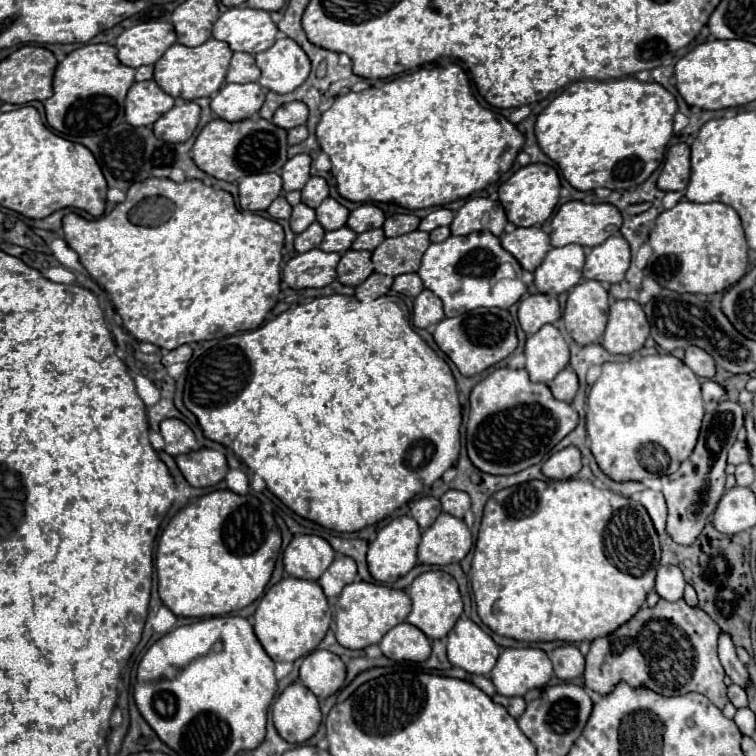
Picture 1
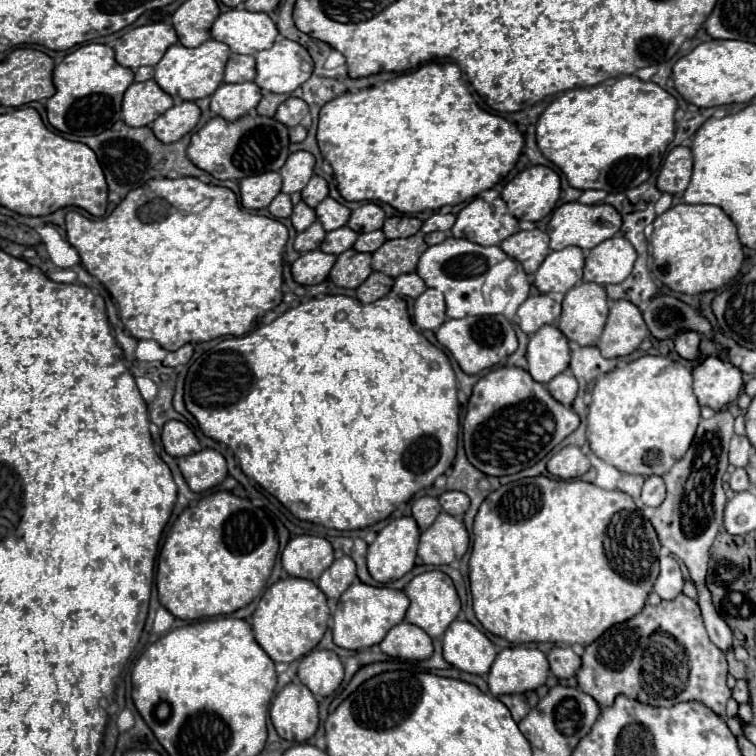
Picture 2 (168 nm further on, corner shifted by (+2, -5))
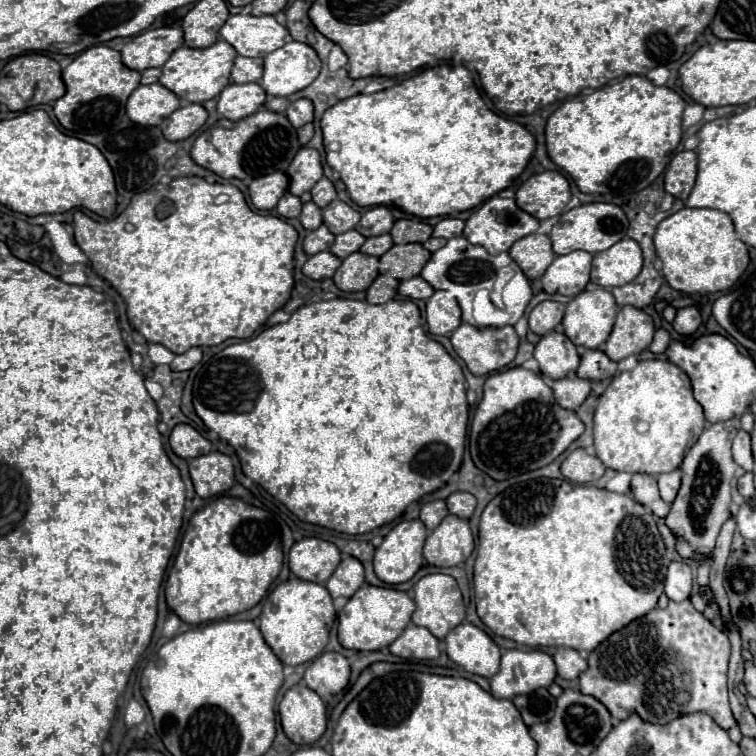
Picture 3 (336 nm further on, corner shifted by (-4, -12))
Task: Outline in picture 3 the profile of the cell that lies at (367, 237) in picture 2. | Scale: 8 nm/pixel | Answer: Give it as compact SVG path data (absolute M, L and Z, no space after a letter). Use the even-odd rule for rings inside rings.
M381 234L381 236L367 238L365 244L361 246L361 252L363 254L371 254L371 256L383 256L391 246L393 246L391 236L389 234Z

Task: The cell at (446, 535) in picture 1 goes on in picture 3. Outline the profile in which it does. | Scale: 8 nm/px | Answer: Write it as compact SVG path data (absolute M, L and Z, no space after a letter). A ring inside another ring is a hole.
M449 514L427 536L423 556L431 566L449 568L449 566L463 564L471 556L473 548L475 542L467 520Z

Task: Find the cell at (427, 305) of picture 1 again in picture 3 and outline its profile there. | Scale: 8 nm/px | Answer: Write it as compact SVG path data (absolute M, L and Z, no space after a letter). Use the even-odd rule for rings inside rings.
M437 290L429 300L425 308L427 316L427 328L435 336L451 334L461 324L461 310L455 298L449 296L445 290Z

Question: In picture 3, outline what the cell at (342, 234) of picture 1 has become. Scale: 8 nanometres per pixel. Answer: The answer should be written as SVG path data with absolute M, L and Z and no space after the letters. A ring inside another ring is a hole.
M349 230L349 232L343 232L335 238L333 246L331 246L331 252L337 256L337 258L347 258L349 254L357 252L365 242L365 236L361 236L357 230Z

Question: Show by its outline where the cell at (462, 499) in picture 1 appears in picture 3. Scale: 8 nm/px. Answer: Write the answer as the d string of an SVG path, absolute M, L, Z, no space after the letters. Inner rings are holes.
M455 492L447 498L447 508L451 514L467 520L475 510L475 496L469 492Z

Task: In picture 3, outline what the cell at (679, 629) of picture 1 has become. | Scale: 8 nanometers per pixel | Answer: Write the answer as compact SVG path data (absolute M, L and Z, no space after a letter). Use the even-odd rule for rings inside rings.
M689 600L669 602L665 610L655 608L601 642L587 658L589 668L579 676L579 686L583 694L589 694L605 704L605 708L617 720L625 720L629 714L635 712L647 722L667 724L683 714L707 712L721 728L729 730L737 724L727 698L729 656L731 644L725 632L721 632L713 622L697 612Z

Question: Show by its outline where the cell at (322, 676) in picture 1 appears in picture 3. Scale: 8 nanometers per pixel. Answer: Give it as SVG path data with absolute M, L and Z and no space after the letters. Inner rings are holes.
M323 652L309 664L303 682L321 698L339 694L349 684L349 662L337 652Z

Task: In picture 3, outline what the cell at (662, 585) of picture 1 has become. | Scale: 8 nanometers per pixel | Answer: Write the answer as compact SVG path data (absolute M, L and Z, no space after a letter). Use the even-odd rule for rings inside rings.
M671 562L665 578L665 594L673 602L687 600L693 588L693 572L685 562Z

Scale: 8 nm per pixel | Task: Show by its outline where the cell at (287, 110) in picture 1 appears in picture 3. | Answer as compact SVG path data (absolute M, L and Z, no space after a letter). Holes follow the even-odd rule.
M307 98L295 100L293 104L289 104L285 116L289 118L289 122L295 128L301 128L301 126L313 122L313 104L311 104L311 100L307 100Z

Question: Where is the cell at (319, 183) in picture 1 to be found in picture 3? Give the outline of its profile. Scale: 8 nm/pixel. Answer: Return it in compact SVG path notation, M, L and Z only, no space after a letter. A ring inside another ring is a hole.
M321 178L313 190L311 190L311 196L313 196L313 202L319 206L319 208L325 208L329 202L333 202L337 198L337 192L333 188L333 184L327 180L327 178Z

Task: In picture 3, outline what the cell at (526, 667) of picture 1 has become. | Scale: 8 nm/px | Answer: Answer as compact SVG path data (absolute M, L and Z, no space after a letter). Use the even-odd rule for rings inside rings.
M507 650L501 656L501 668L499 672L491 678L491 694L495 698L515 698L519 694L529 694L535 692L537 688L547 688L555 680L555 662L549 654L541 650Z

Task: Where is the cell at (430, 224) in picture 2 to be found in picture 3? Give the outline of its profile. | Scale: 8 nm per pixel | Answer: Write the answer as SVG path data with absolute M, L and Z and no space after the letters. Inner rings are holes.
M443 218L441 222L435 224L433 236L437 236L437 238L455 238L455 236L461 236L463 234L463 226L465 226L463 220Z

